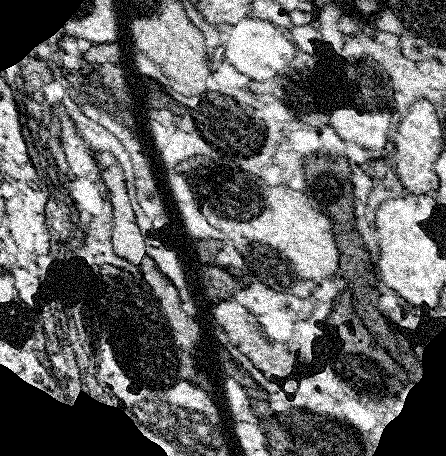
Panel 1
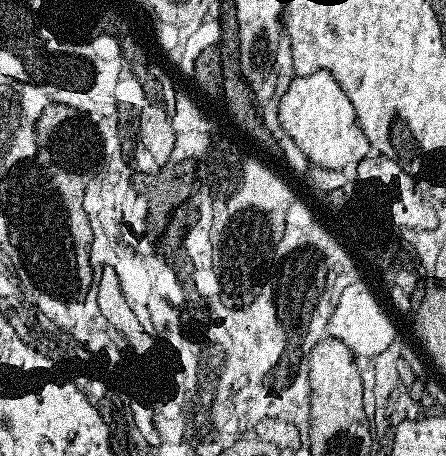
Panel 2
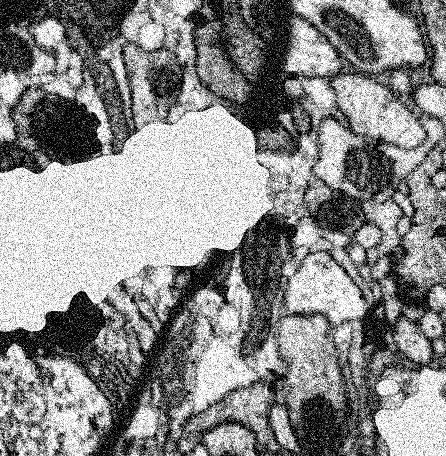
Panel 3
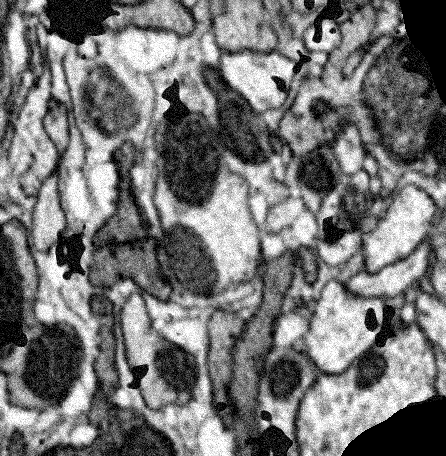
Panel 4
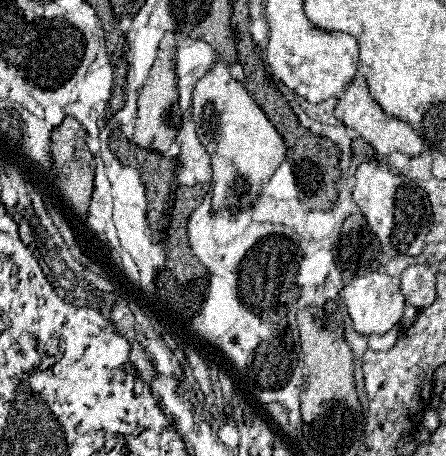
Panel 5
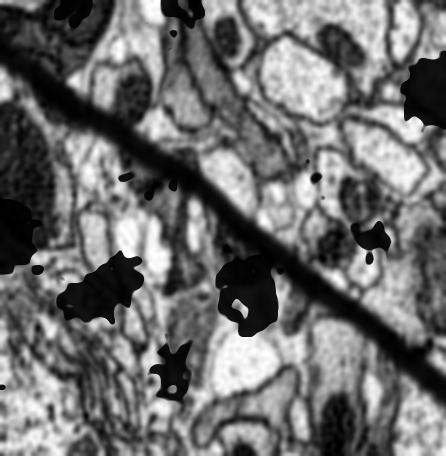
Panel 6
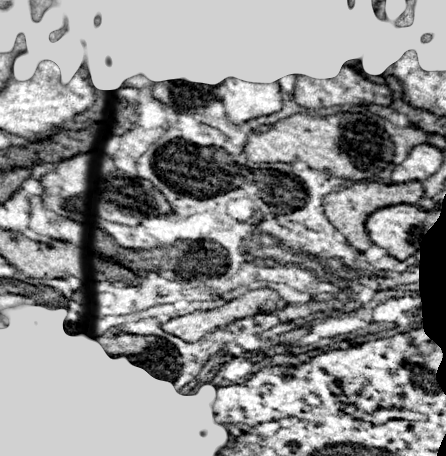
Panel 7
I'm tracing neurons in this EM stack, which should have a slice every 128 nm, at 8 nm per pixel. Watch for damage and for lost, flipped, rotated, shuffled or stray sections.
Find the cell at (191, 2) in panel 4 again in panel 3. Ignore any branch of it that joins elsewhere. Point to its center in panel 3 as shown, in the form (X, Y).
(281, 429)

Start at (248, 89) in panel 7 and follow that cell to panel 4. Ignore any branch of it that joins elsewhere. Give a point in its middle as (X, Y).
(262, 79)

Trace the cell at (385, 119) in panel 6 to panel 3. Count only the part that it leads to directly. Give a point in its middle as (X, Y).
(443, 103)

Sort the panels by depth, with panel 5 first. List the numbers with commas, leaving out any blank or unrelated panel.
5, 7, 1, 2, 3, 6, 4

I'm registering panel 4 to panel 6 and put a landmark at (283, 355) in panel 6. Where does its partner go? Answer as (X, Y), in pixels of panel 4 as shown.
(191, 43)

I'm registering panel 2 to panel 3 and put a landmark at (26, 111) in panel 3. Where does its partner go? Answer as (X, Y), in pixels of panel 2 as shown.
(39, 123)

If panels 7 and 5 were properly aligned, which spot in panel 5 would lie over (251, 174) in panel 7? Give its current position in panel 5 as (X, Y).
(282, 331)

